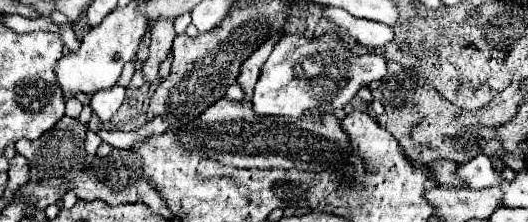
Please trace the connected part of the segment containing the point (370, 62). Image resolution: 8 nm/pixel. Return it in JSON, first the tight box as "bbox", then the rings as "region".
{"bbox":[252,34,384,118],"region":[[[282,34],[260,70],[252,110],[262,116],[286,118],[302,118],[306,110],[316,114],[332,114],[336,108],[344,108],[362,86],[384,78],[384,74],[384,56],[372,52],[358,56],[336,34],[322,34],[318,38],[308,38],[304,34]]]}

